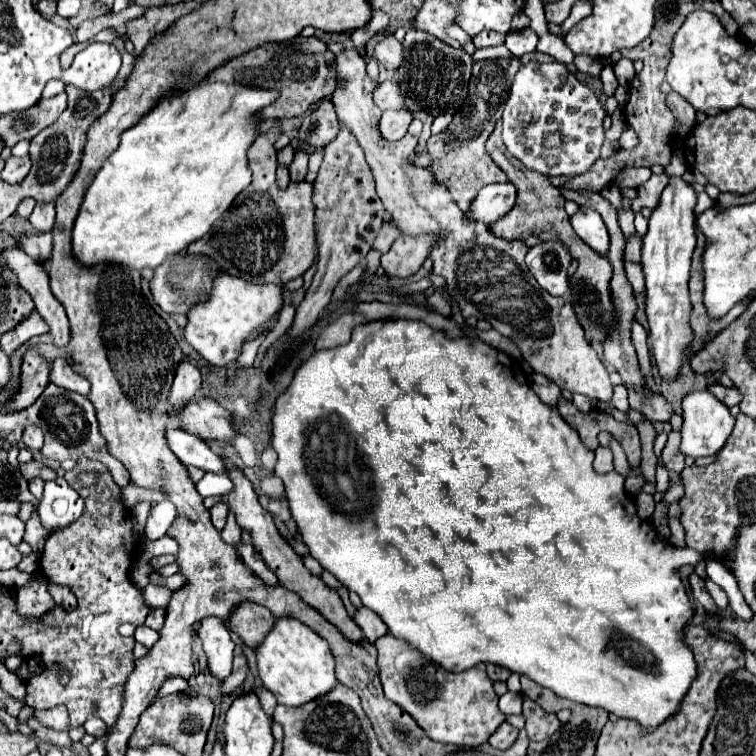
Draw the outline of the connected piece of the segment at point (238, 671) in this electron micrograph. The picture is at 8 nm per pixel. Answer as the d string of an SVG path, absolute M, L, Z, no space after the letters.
M238 653L236 659L234 659L234 665L232 665L232 673L220 683L220 691L222 691L222 693L234 691L234 689L244 681L246 671L248 671L248 661L246 661L244 653Z

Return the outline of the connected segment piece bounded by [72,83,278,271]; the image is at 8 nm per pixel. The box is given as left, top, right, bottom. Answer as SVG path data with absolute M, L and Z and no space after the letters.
M222 83L198 85L186 93L176 95L176 97L164 97L146 117L142 117L134 127L130 127L128 131L122 133L122 141L120 141L118 149L104 161L104 167L94 175L92 185L86 189L84 201L80 205L80 211L78 211L78 217L74 221L74 229L72 229L72 253L78 259L78 263L84 267L92 267L98 263L120 263L120 265L124 265L128 269L136 269L136 271L142 271L146 267L156 269L170 255L180 253L182 249L186 249L196 239L204 237L210 231L212 223L232 205L234 197L250 185L250 169L248 169L248 161L246 161L246 151L258 135L258 119L254 113L258 109L270 105L276 97L278 97L278 91L274 91L274 89L256 89L256 87L222 85Z

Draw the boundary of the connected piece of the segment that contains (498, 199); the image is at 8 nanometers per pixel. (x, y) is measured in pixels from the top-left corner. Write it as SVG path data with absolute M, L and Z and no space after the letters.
M510 181L486 185L476 195L466 217L472 221L480 221L484 225L490 225L514 207L514 197L516 197L516 187Z

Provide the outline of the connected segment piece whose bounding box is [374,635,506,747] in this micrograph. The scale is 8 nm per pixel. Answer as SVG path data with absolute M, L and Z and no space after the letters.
M392 635L380 637L374 645L378 649L384 695L408 711L434 741L476 747L486 743L498 725L504 723L506 715L498 709L498 695L492 689L484 665L474 665L464 673L450 673L420 657L416 649L404 641L396 641Z

